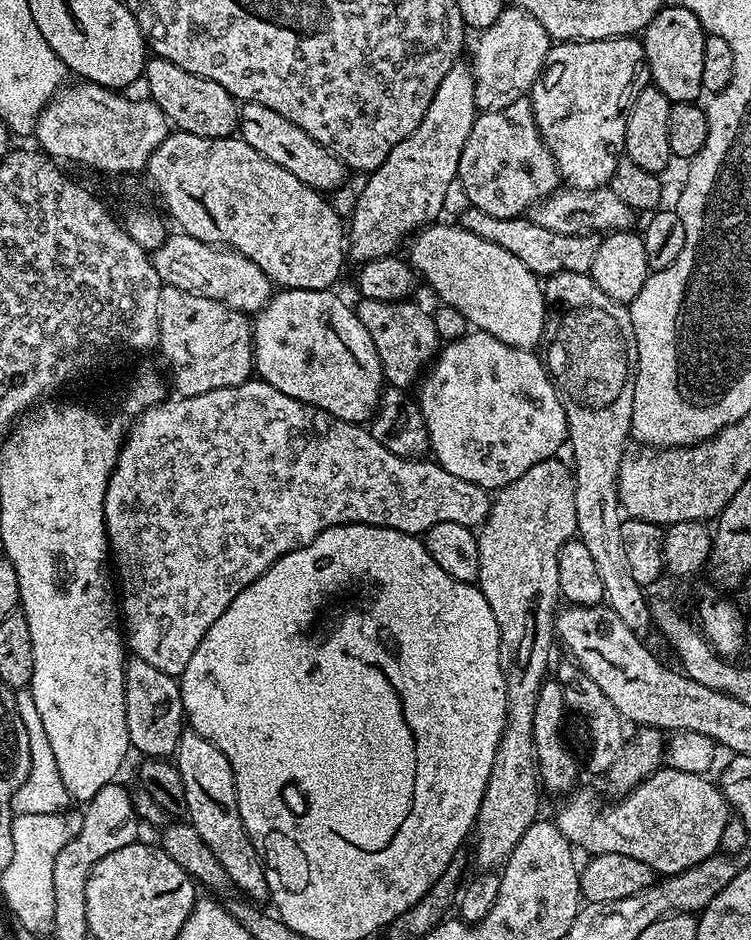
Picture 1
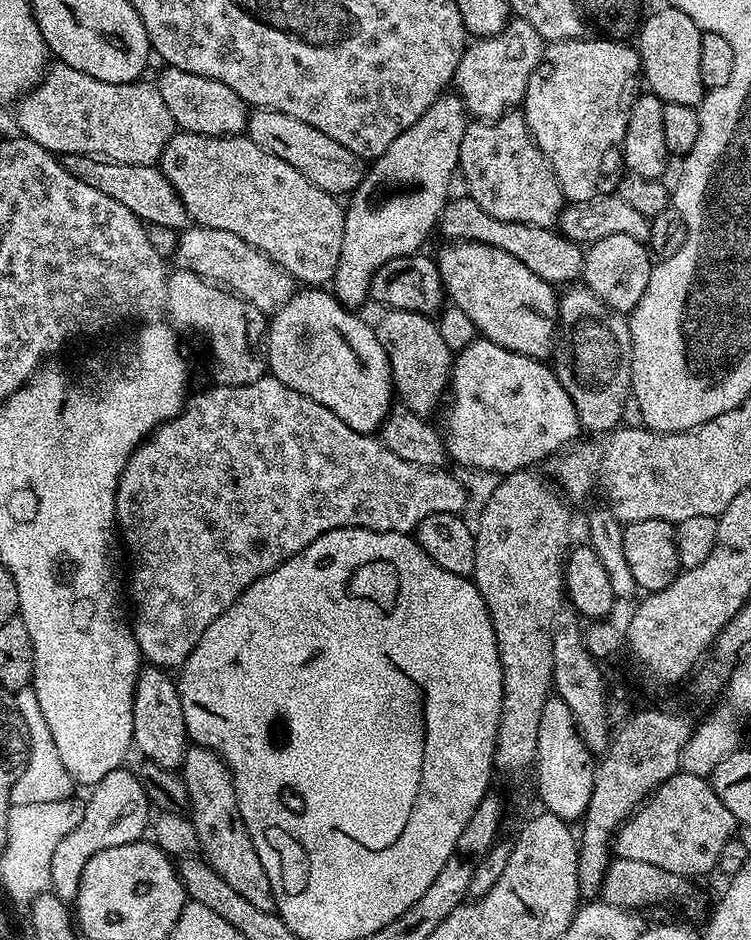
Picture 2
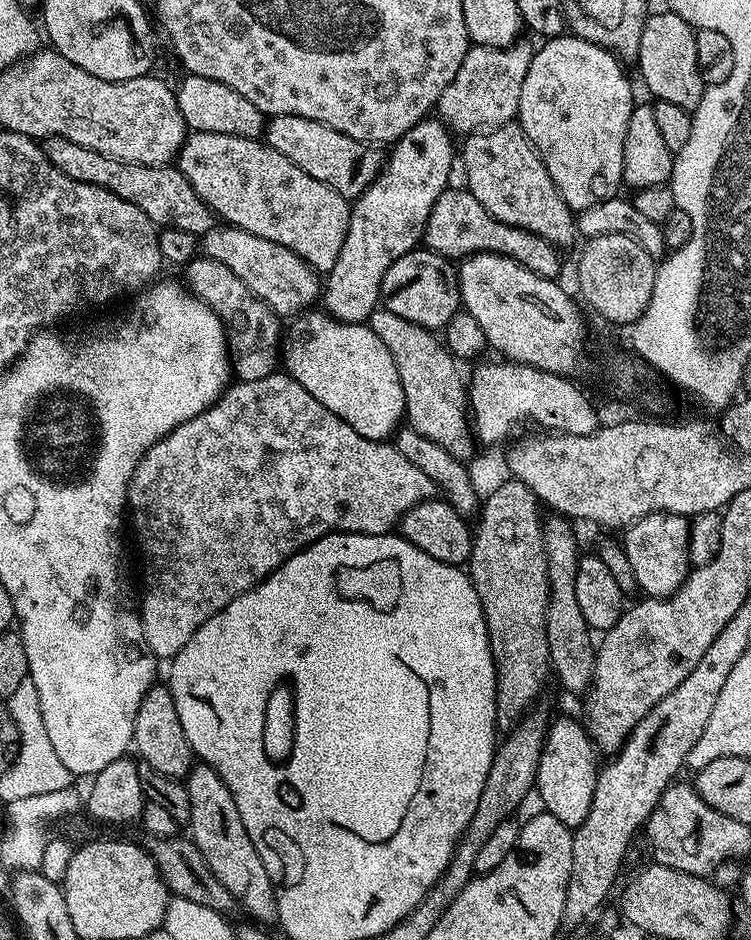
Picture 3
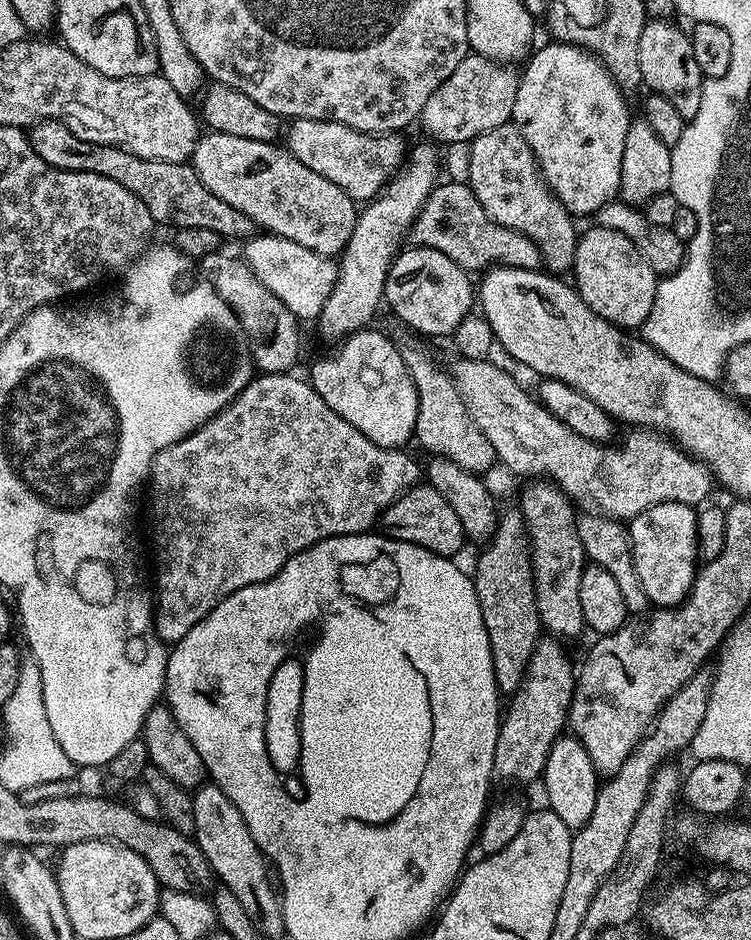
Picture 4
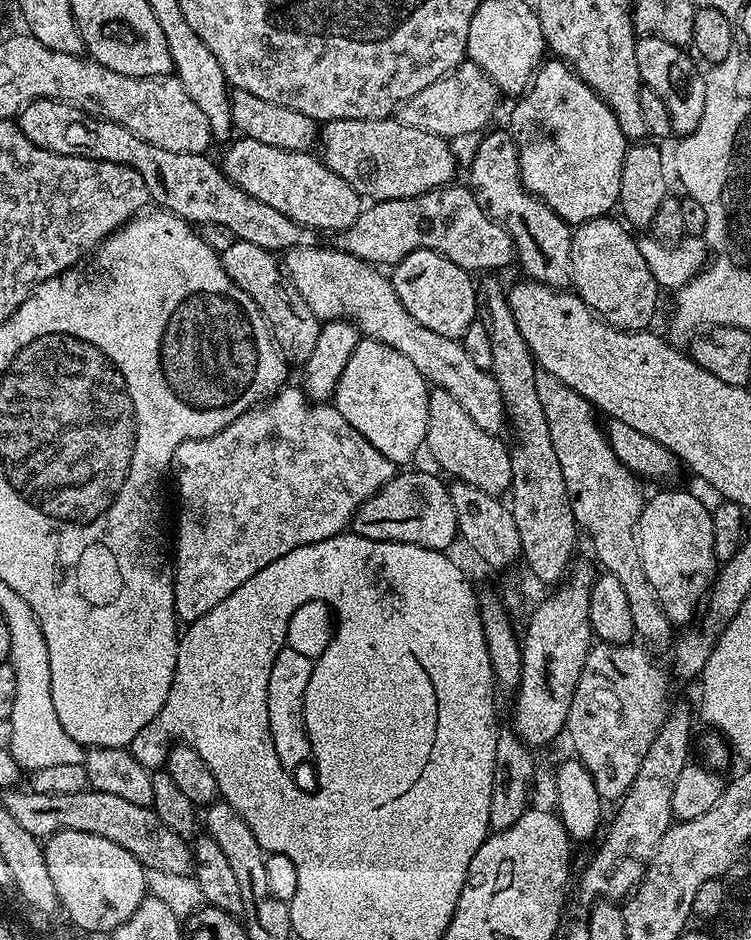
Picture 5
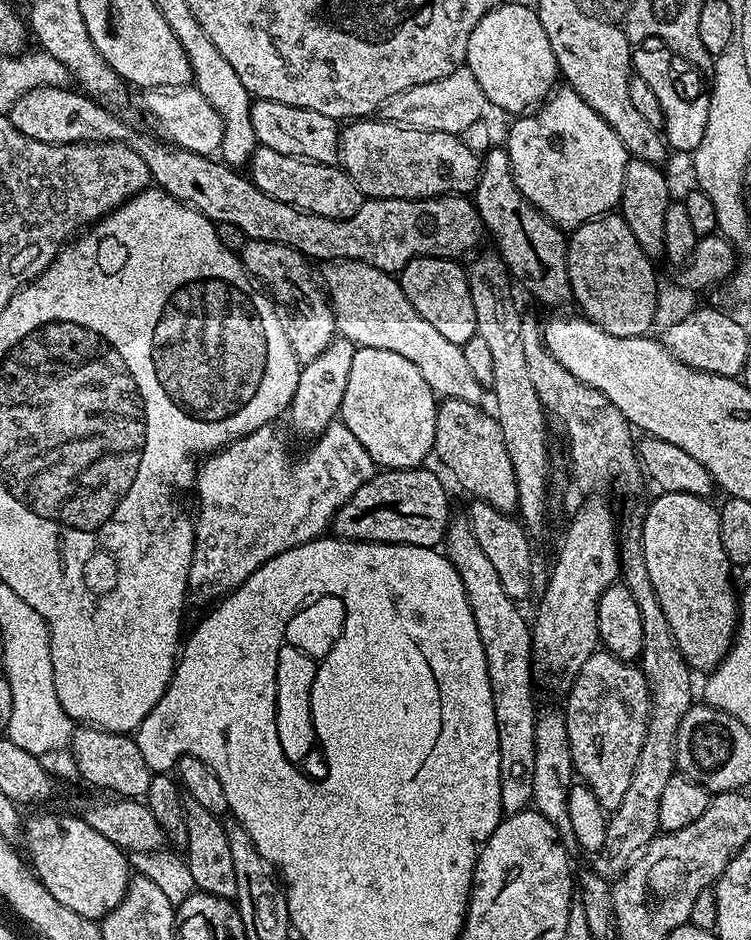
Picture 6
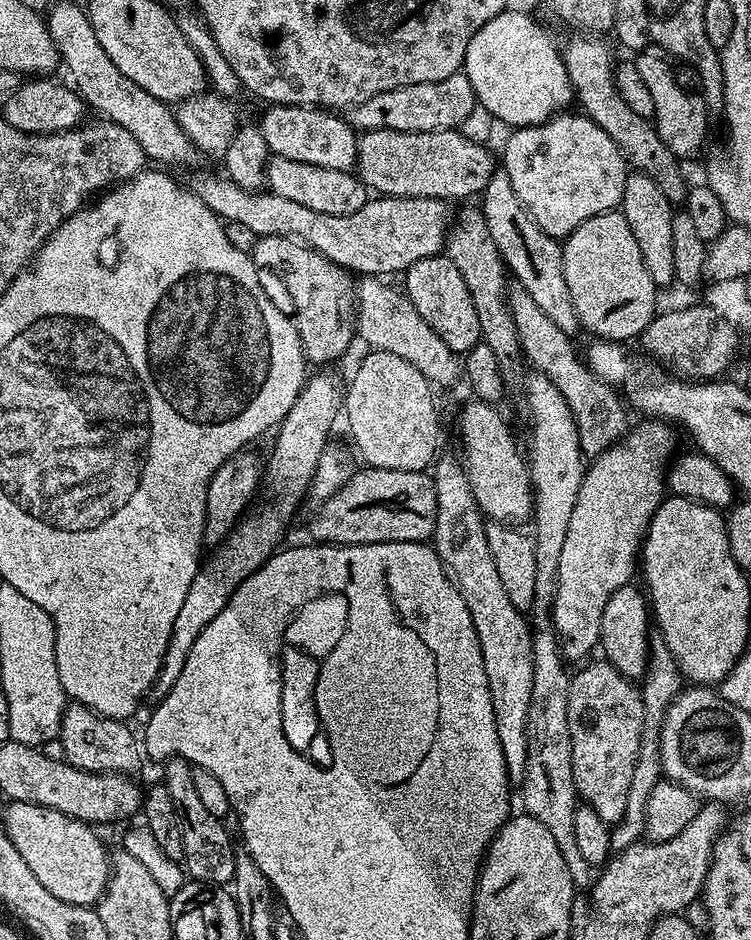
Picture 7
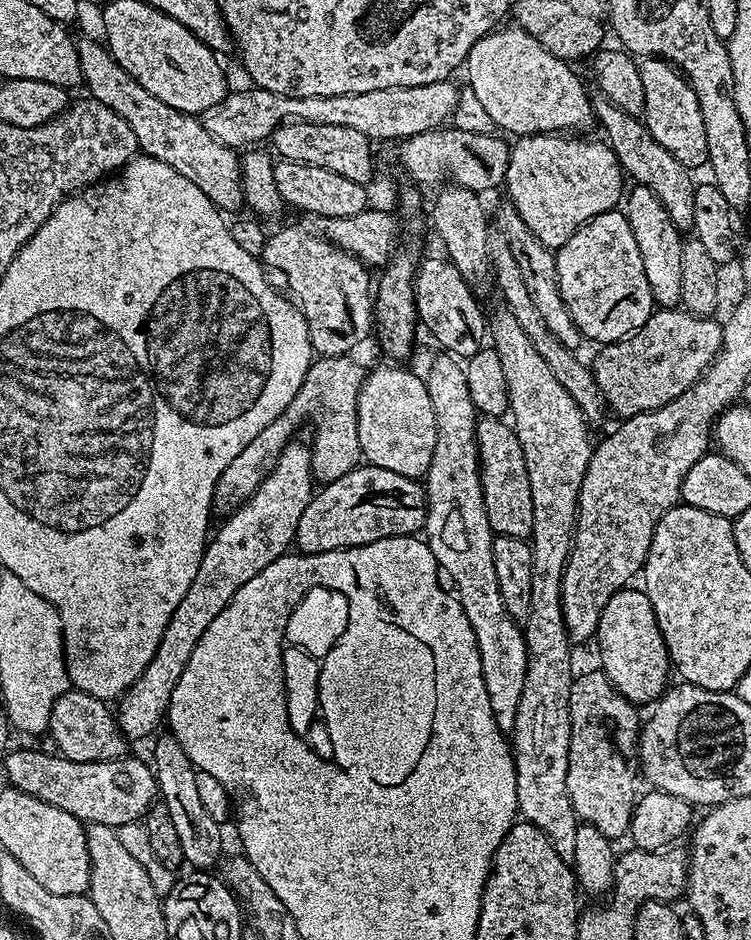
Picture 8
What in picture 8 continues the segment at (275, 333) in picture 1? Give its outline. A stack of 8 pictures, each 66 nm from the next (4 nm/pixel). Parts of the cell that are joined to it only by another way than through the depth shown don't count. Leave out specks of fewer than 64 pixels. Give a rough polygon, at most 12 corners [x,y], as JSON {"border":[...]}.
{"border":[[384,362],[358,400],[360,455],[427,477],[436,419],[425,377]]}

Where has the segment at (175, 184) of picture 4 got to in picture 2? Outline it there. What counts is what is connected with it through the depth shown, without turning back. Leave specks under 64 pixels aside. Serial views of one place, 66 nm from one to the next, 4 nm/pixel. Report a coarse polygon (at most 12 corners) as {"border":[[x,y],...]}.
{"border":[[68,154],[64,169],[145,225],[189,227],[184,197],[159,167]]}

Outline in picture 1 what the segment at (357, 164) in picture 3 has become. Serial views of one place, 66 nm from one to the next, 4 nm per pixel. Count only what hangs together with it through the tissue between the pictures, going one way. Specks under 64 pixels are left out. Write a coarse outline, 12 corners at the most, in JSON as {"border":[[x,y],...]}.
{"border":[[261,104],[238,136],[321,193],[342,187],[341,157]]}

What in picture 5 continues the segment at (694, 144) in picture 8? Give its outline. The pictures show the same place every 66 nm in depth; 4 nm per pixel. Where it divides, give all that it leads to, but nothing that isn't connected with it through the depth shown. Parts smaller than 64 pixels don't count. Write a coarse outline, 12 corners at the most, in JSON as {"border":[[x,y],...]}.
{"border":[[657,36],[636,41],[640,83],[680,138],[706,110],[693,57]]}

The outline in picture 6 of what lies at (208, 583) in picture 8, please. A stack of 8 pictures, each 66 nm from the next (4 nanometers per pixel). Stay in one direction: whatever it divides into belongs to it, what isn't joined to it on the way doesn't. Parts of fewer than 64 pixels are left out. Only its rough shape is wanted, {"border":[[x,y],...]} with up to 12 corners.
{"border":[[337,338],[303,365],[291,431],[315,438],[339,417],[357,346]]}

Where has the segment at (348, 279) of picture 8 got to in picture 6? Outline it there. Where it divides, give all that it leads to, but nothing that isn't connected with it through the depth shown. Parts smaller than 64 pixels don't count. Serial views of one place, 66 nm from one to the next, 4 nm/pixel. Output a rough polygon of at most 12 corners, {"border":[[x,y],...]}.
{"border":[[250,239],[238,255],[292,311],[301,365],[338,333],[308,257]]}

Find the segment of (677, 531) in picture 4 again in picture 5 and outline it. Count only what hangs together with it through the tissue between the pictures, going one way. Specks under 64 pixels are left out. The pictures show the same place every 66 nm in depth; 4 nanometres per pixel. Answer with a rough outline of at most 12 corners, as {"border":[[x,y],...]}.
{"border":[[692,492],[649,495],[646,577],[688,626],[718,571],[712,512]]}

